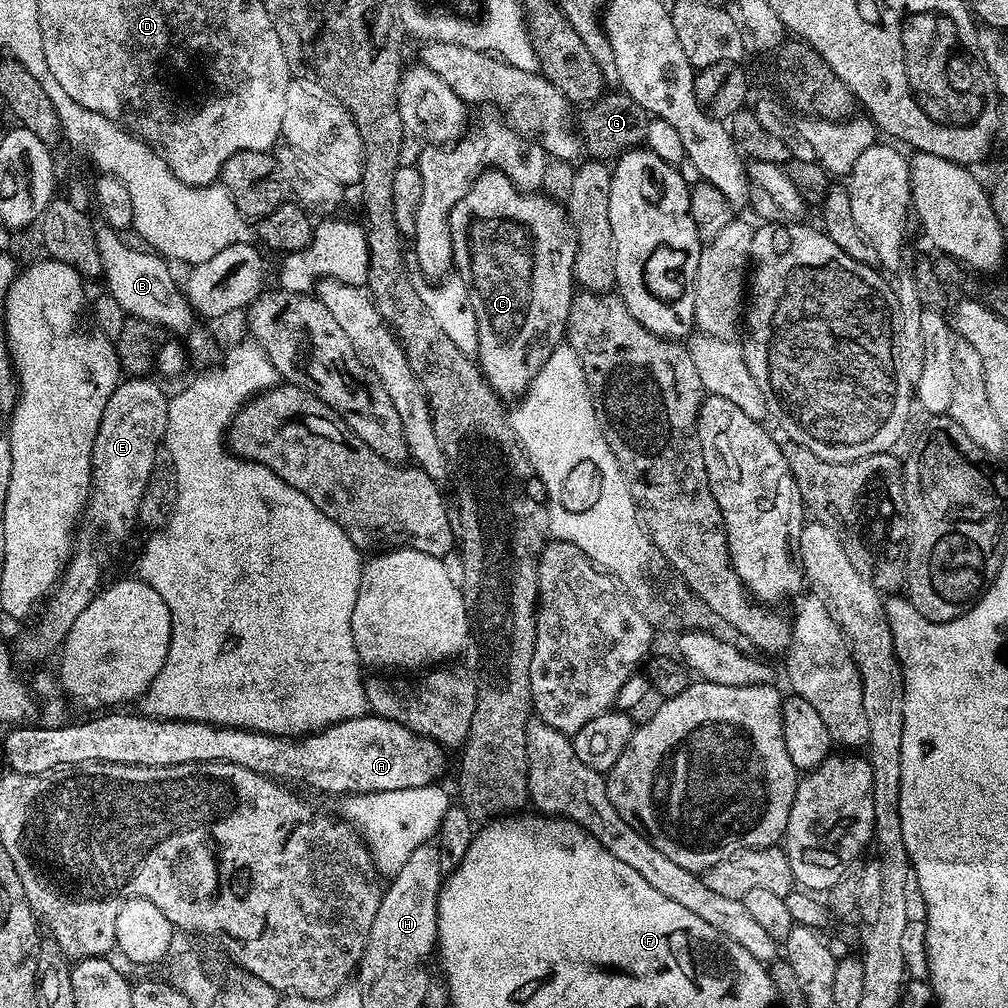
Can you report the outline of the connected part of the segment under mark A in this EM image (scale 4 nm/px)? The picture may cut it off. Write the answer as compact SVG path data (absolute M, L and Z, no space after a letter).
M112 710L107 714L96 714L93 720L84 720L81 724L61 723L59 726L39 726L40 728L22 728L26 726L16 726L20 728L12 728L4 736L4 756L8 759L8 768L14 772L22 774L42 774L46 770L54 770L62 768L70 764L101 764L102 762L110 762L111 764L137 764L138 766L174 766L175 764L201 764L202 762L230 762L238 766L246 766L246 770L254 770L261 772L269 778L284 778L289 772L294 779L300 780L305 776L306 779L312 780L316 776L316 784L320 788L332 787L339 794L359 794L362 792L385 792L386 790L406 790L407 788L417 788L418 786L426 786L427 784L435 784L441 778L444 772L444 756L445 749L439 744L435 744L430 738L419 736L417 732L412 732L406 726L402 726L393 720L387 720L375 714L365 714L358 718L344 720L335 726L329 726L319 729L315 734L305 735L303 738L289 738L287 736L272 736L269 732L251 732L248 728L223 728L221 724L207 724L206 722L198 722L197 720L161 720L159 716L146 716L137 714L137 716L127 716L124 710Z

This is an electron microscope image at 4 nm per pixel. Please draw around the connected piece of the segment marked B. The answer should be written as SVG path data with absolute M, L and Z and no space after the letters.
M109 226L96 228L97 250L103 268L102 280L106 287L116 292L121 304L133 312L139 312L141 316L164 321L175 328L193 323L193 308L185 293L179 287L176 289L176 280L168 269L169 261L151 250L139 252L138 249L131 248L123 238L125 237L119 231Z

